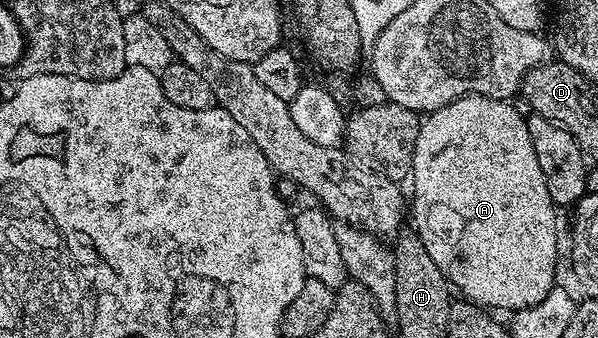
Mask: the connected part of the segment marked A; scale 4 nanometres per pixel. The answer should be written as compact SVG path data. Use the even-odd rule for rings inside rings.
M469 94L444 104L444 108L429 111L421 119L422 127L416 136L414 159L410 165L409 185L414 185L414 226L418 239L428 248L436 268L444 272L447 282L463 299L469 300L491 311L523 310L532 304L540 304L548 292L555 289L554 273L558 270L558 218L552 196L548 196L548 184L544 184L544 172L540 172L540 163L536 160L536 148L532 148L532 136L528 136L528 124L524 114L509 101L501 98L489 98L479 94Z

